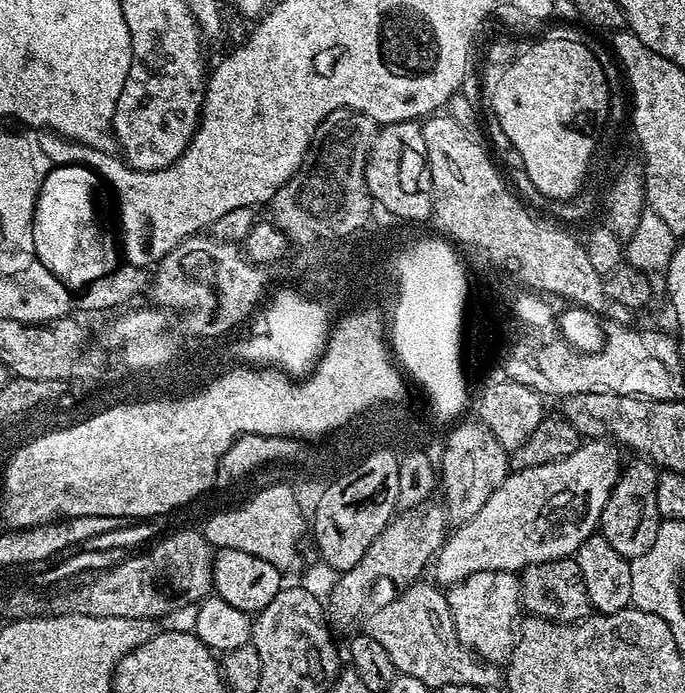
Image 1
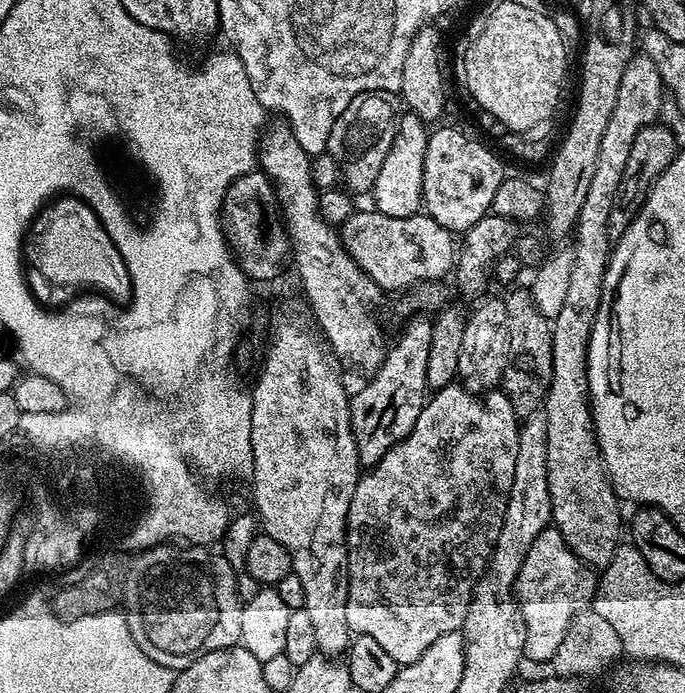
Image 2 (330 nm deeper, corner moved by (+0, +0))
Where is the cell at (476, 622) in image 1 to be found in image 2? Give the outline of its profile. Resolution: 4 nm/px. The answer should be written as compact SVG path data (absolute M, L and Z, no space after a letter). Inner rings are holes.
M546 527L538 538L534 538L534 546L530 546L530 554L526 554L522 570L518 570L515 590L522 610L522 622L526 622L524 654L529 661L551 662L574 614L589 607L596 599L597 583L597 573L585 566L574 550L570 550L570 546L566 546L557 528Z

